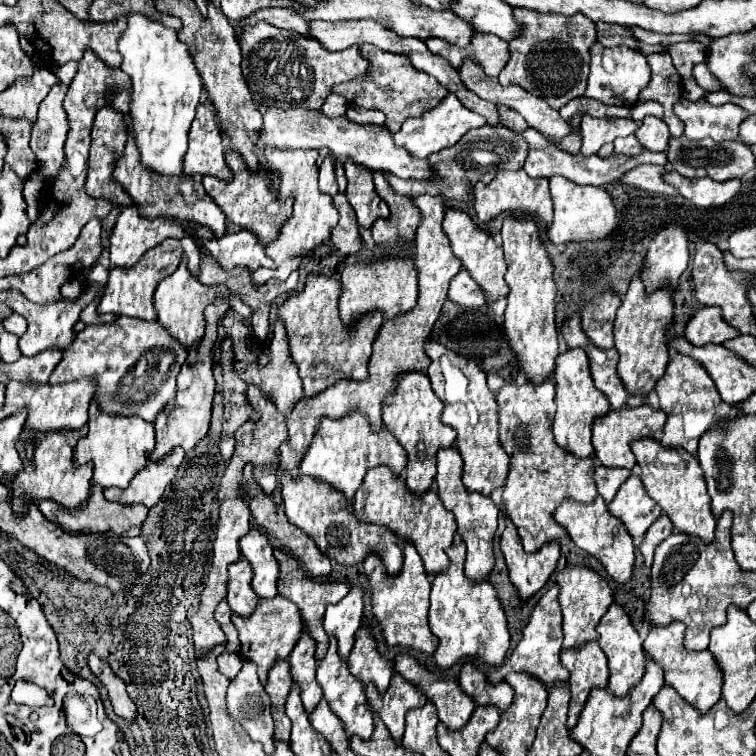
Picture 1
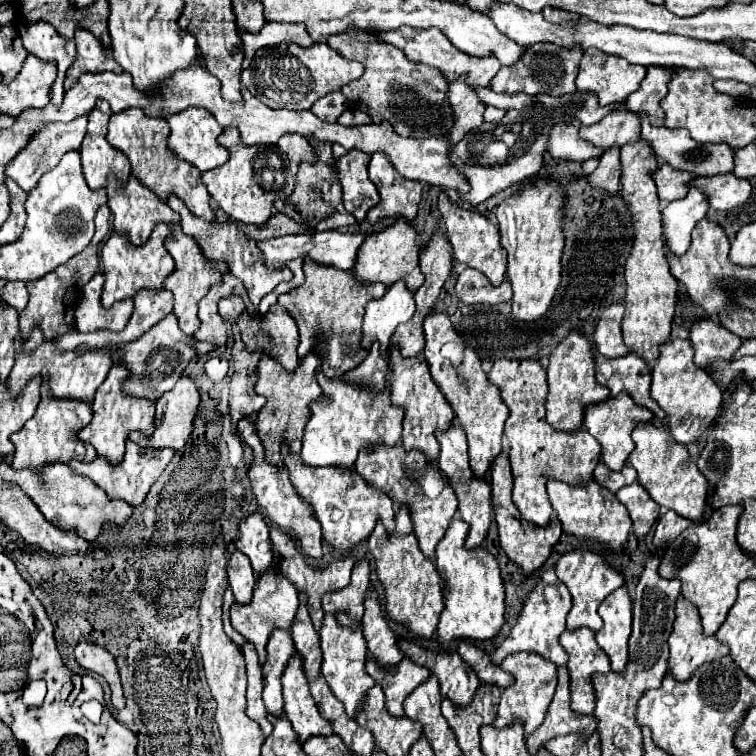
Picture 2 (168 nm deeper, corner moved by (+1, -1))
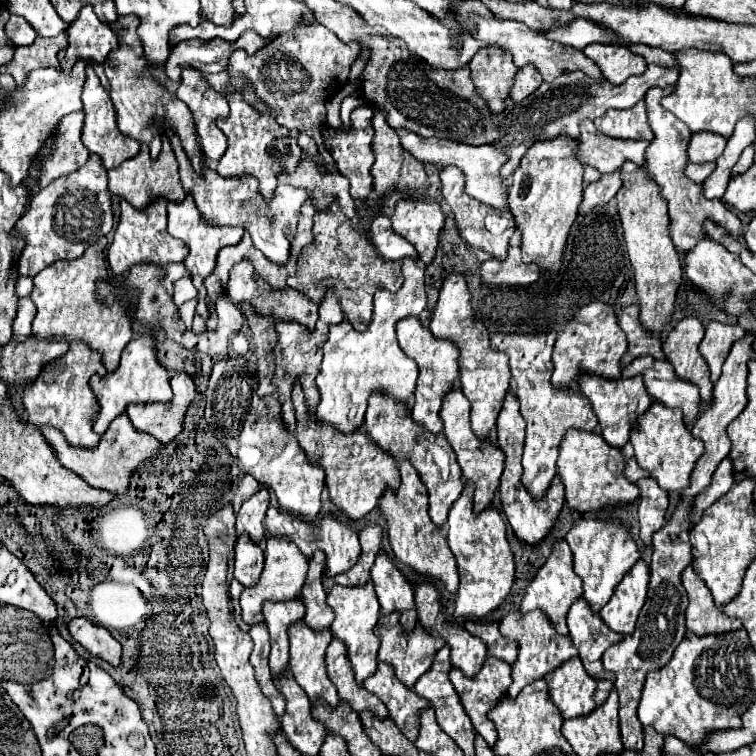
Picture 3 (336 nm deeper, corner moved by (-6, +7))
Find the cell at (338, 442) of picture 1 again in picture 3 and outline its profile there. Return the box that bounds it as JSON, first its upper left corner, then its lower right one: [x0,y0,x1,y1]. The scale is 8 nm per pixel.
[316,258,426,432]

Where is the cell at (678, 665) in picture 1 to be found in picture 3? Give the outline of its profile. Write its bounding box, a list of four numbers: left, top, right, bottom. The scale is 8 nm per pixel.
[682,566,742,636]

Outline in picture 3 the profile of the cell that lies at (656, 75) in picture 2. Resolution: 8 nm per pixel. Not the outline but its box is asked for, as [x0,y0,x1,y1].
[644,86,742,252]

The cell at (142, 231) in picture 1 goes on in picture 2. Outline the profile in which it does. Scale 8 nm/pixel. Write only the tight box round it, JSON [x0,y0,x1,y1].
[107,176,179,246]

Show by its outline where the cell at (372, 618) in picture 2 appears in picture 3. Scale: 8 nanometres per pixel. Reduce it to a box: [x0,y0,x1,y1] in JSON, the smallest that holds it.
[372,550,418,630]

